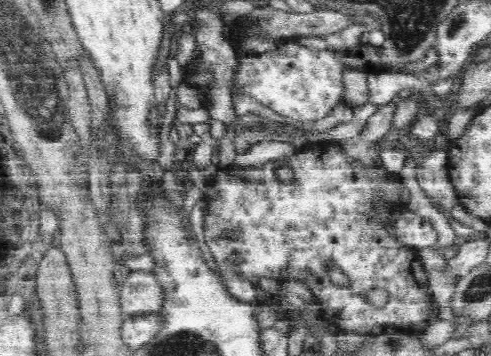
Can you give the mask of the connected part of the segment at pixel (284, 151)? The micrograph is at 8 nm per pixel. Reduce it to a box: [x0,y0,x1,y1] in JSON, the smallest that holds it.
[232,141,298,169]

